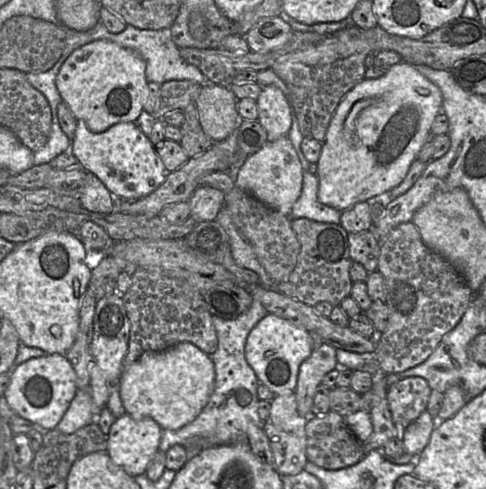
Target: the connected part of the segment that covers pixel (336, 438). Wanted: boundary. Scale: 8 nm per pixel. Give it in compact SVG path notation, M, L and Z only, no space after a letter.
M333 411L309 418L305 431L307 459L319 467L346 468L366 455L365 444L356 438L345 417Z

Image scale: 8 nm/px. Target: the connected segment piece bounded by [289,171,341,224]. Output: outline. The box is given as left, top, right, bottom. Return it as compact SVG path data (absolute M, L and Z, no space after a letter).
M304 171L301 195L293 205L289 217L291 219L308 218L317 222L339 224L341 211L321 203L318 191L318 173L315 175L309 171Z

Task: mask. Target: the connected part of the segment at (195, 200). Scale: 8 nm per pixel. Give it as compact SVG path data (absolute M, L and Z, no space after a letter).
M198 186L189 200L191 217L196 222L215 220L225 204L225 196L225 193L217 187Z

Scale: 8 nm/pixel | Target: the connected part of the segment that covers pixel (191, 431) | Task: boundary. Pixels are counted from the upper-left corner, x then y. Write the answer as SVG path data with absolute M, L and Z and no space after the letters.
M253 297L251 306L235 319L224 319L212 315L216 329L218 346L212 360L215 368L214 389L210 399L198 416L188 424L175 430L163 430L159 451L166 453L173 445L181 444L186 449L218 446L228 443L247 443L247 426L254 424L260 428L265 422L258 413L259 397L257 387L260 384L253 368L245 357L245 344L249 332L267 313L263 304Z

